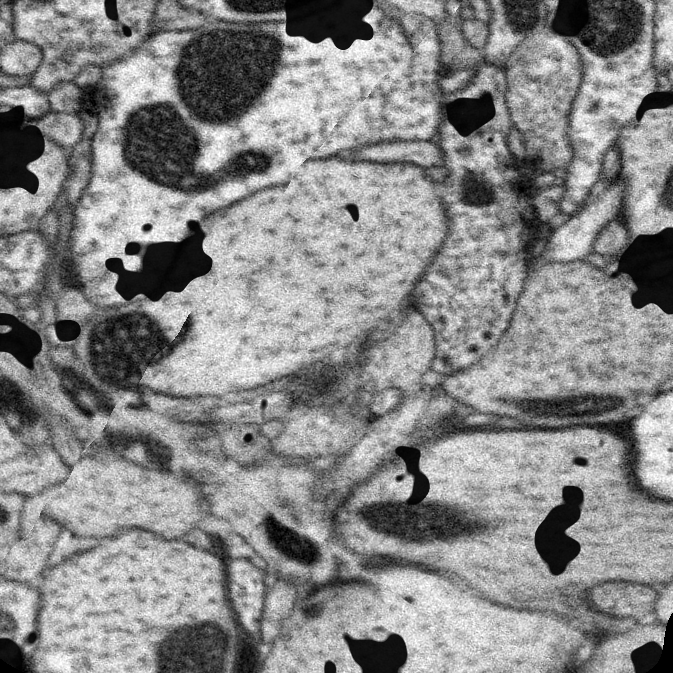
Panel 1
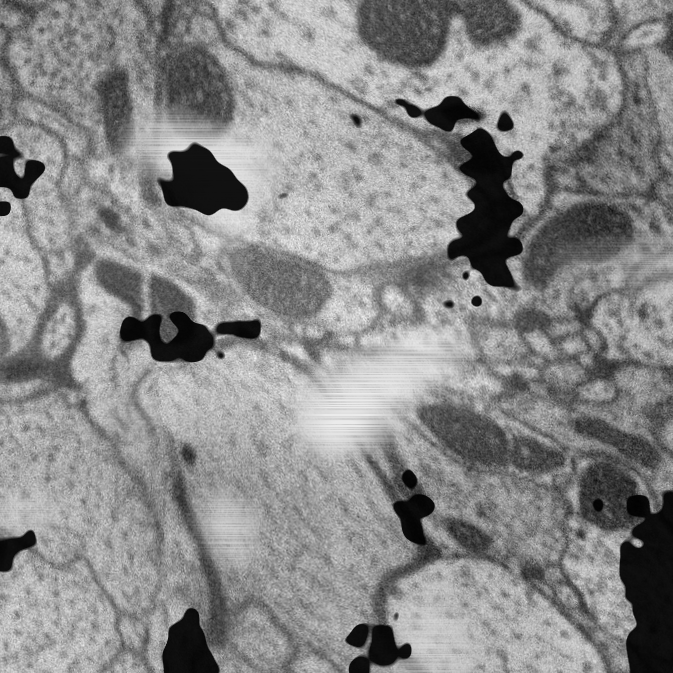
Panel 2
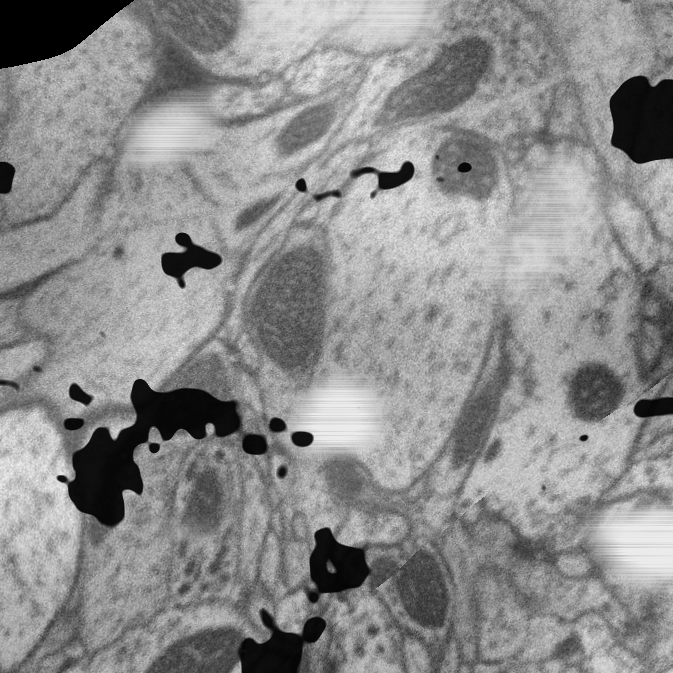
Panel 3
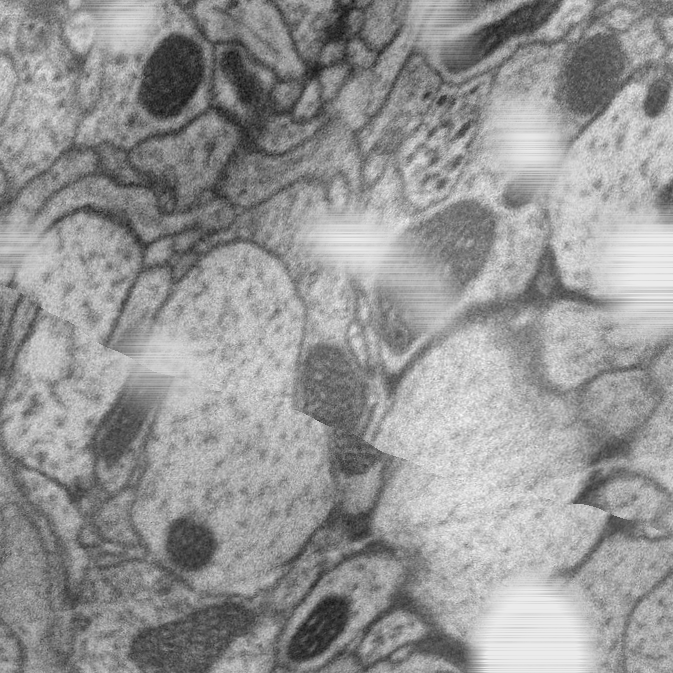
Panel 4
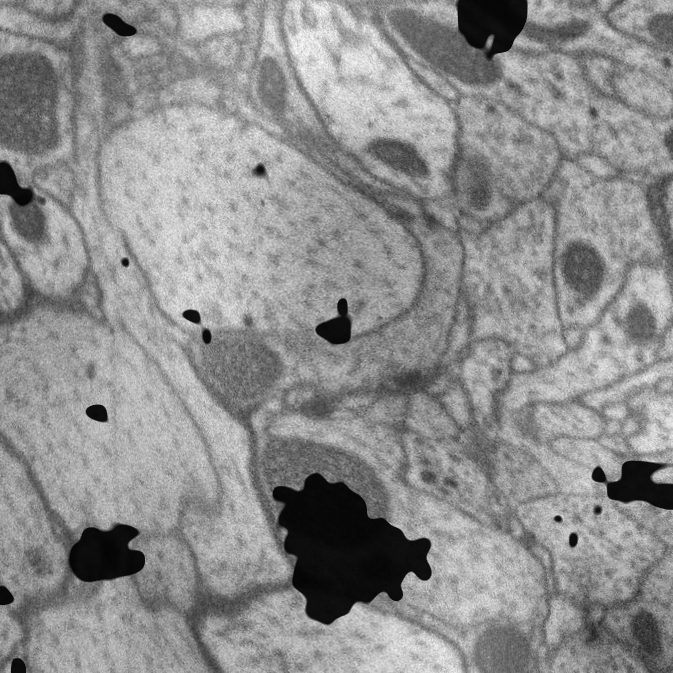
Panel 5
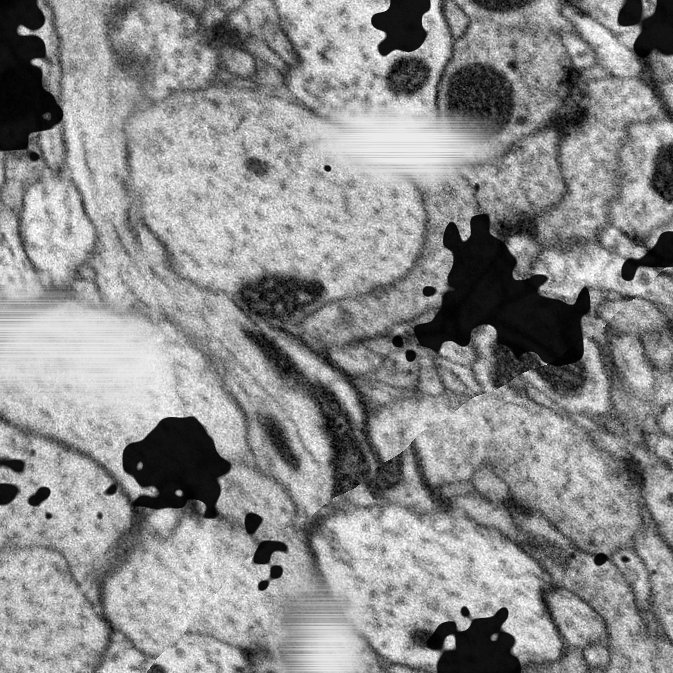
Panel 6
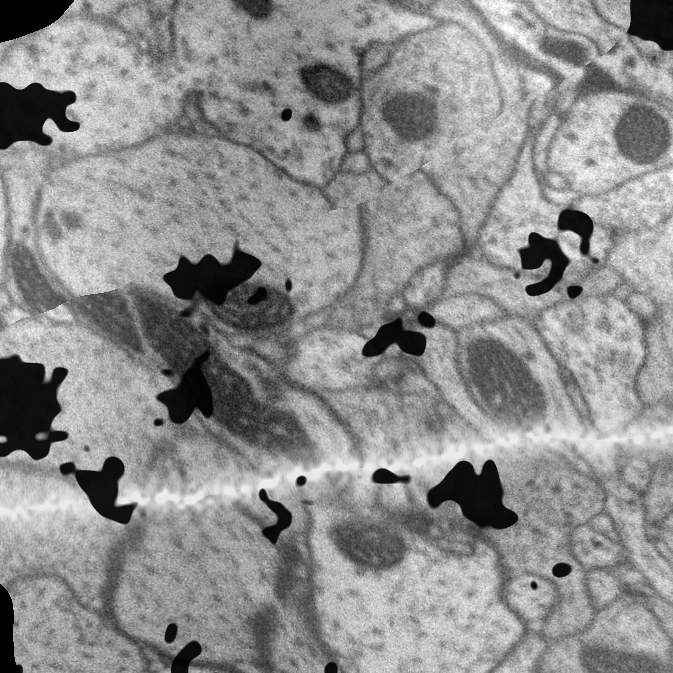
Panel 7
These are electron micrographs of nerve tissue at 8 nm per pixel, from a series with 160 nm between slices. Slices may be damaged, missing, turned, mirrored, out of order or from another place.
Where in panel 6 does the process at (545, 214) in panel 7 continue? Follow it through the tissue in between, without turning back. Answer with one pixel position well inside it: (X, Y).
(569, 272)

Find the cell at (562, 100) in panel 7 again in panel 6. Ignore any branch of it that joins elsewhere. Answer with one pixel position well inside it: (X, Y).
(619, 61)

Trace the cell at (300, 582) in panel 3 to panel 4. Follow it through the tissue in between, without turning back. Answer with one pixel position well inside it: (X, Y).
(247, 178)

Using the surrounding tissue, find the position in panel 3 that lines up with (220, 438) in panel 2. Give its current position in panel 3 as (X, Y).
(119, 285)

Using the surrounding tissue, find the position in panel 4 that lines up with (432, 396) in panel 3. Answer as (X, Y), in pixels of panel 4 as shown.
(196, 311)

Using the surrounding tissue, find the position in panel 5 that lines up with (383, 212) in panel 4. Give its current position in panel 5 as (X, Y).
(400, 445)

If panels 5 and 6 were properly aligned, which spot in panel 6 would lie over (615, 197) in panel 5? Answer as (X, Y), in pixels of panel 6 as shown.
(626, 91)

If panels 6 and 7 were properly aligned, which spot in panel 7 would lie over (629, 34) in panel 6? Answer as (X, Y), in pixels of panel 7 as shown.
(554, 40)

